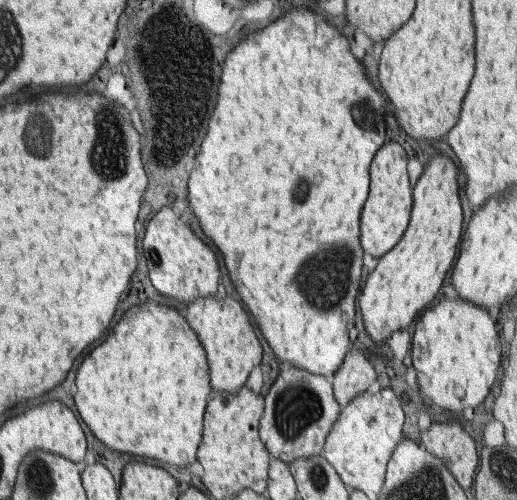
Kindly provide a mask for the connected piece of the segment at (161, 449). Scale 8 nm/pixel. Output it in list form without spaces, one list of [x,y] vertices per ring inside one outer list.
[[[156,302],[128,308],[108,338],[84,358],[75,380],[74,401],[80,418],[110,449],[178,466],[188,466],[197,460],[203,440],[202,416],[213,387],[211,367],[198,333],[176,308]]]

